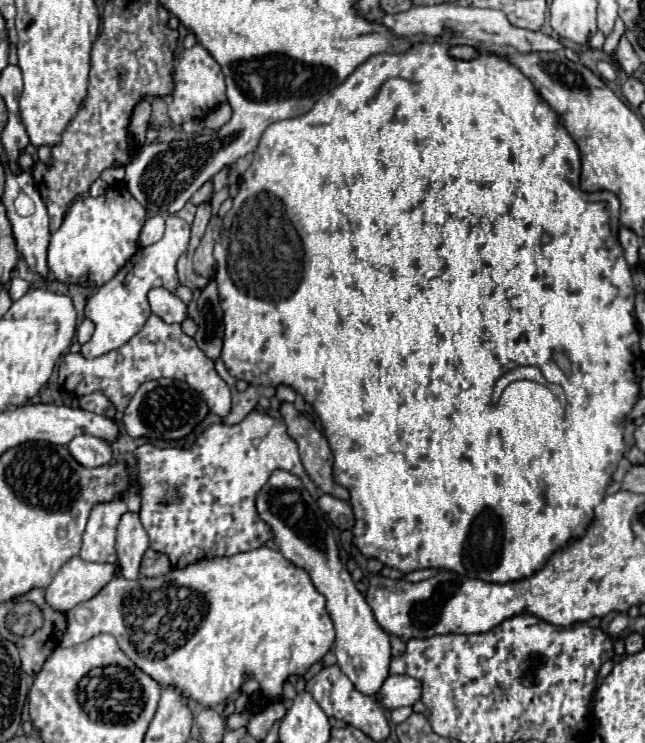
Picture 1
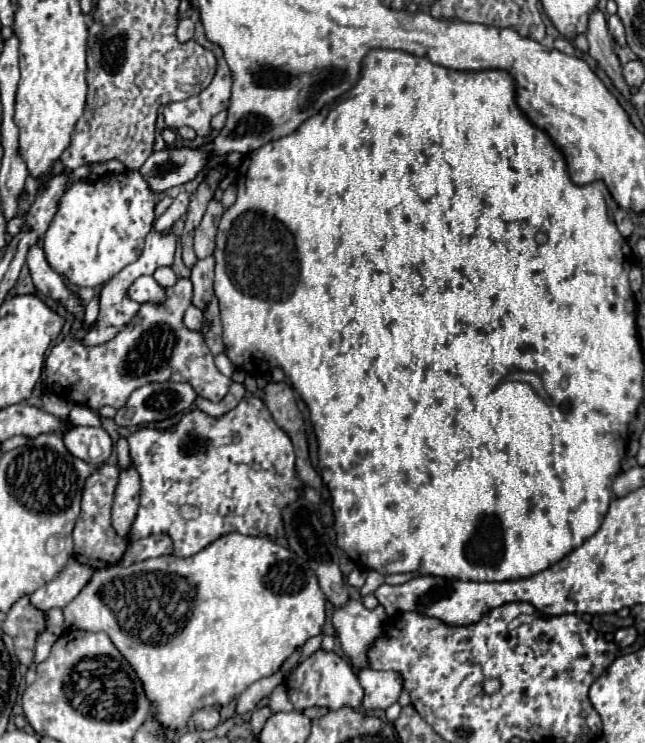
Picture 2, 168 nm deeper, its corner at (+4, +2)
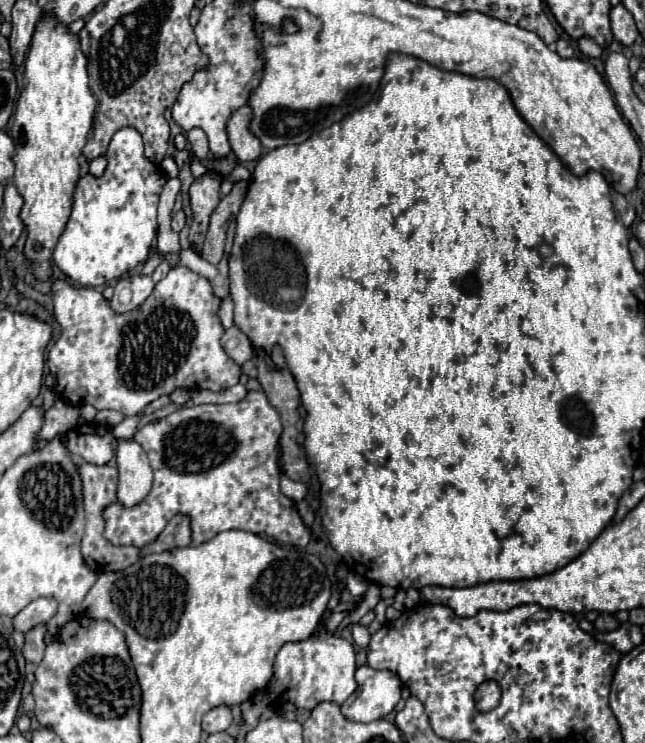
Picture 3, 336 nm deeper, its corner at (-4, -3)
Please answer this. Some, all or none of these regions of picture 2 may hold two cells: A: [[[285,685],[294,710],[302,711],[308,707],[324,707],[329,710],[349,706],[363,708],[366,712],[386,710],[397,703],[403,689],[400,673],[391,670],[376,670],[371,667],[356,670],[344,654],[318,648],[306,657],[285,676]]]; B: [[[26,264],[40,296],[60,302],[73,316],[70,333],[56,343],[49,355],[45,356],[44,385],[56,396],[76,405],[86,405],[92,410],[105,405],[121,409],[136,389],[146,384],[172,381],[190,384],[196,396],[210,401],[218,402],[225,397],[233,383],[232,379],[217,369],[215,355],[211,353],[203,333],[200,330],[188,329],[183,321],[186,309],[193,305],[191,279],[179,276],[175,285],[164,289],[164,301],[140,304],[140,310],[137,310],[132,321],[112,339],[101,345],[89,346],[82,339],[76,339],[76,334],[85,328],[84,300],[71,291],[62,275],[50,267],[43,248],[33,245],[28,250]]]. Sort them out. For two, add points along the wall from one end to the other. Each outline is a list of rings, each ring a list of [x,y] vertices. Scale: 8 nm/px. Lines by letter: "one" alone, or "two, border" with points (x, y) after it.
A: two, border (356, 670), (356, 679), (363, 691), (360, 702), (361, 707)
B: one

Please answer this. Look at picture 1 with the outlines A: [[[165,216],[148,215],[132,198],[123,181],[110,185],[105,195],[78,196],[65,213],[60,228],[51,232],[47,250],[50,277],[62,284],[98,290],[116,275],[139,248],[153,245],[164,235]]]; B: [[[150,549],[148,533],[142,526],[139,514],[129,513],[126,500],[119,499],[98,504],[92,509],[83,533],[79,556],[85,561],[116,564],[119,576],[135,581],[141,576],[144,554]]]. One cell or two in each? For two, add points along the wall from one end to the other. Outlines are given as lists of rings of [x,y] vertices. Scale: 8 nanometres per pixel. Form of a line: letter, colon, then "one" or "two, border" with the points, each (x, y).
A: two, border (148, 215), (136, 239), (139, 247)
B: two, border (127, 511), (119, 519), (117, 525), (114, 546), (116, 563)

